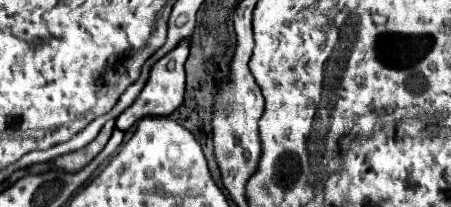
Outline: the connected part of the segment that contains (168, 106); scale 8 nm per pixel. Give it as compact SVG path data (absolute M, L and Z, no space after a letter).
M187 38L185 42L179 42L179 46L175 46L175 50L171 54L163 56L159 62L153 64L151 76L149 76L145 88L141 90L137 100L117 118L117 128L129 130L143 116L169 116L171 112L175 112L181 106L183 94L185 94L185 60L189 56L189 46L191 46L191 40Z

